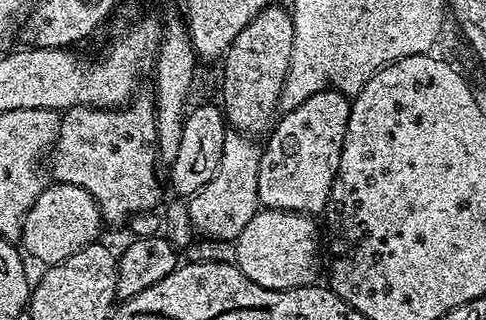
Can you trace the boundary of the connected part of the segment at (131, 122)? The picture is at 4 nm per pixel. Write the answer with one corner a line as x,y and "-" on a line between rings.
135,97
121,108
95,108
92,106
73,106
61,115
58,124
58,137
49,151
50,174
54,182
72,184
88,192
102,213
103,223
122,222
133,214
154,210
162,198
158,187
158,166
160,159
157,142
157,113
155,103
148,97

